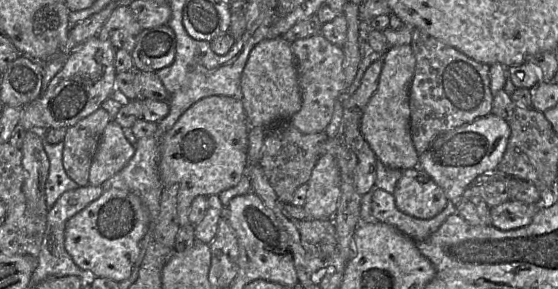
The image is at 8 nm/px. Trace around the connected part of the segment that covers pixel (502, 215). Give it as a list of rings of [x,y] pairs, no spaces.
[[[507,201],[490,208],[491,223],[501,230],[512,230],[529,225],[542,204]]]

